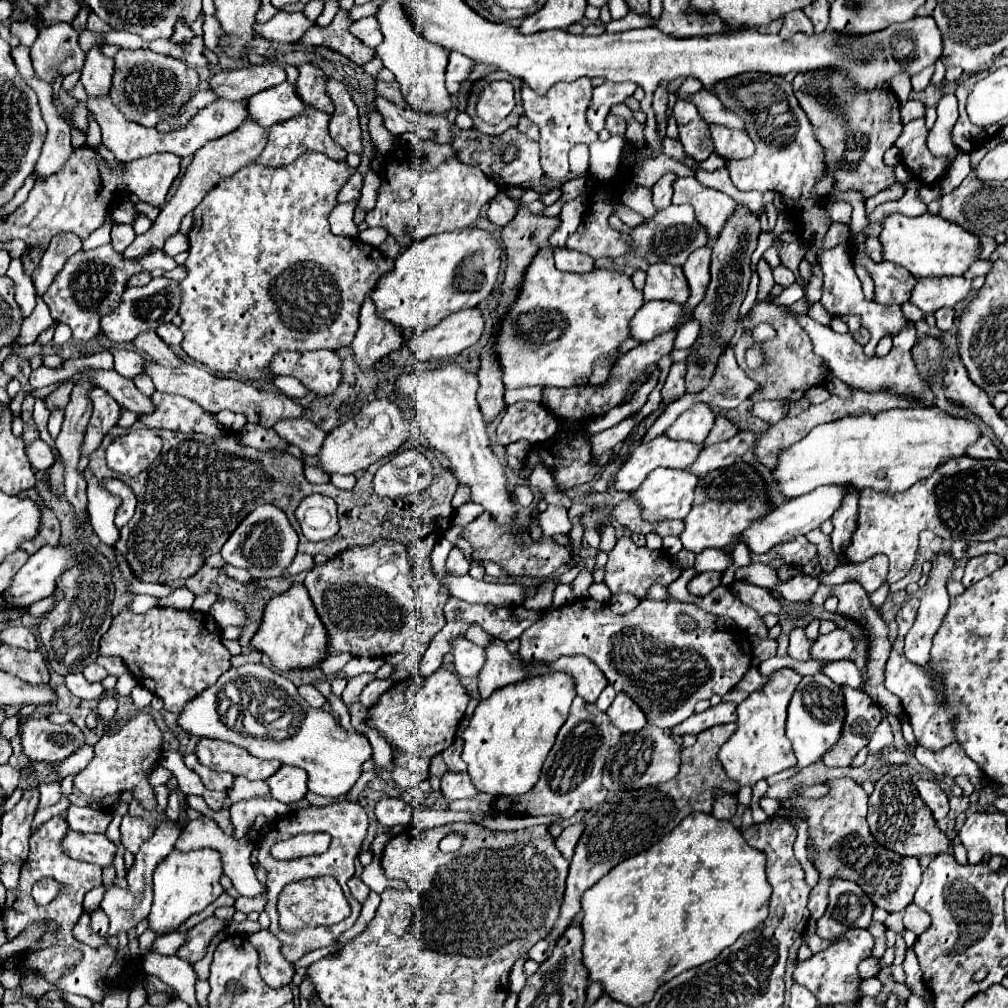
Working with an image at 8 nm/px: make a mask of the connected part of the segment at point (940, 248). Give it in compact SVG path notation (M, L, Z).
M925 212L923 216L905 216L905 214L889 214L883 222L883 232L879 236L881 244L883 244L883 258L895 264L901 264L903 268L907 268L917 280L919 278L943 278L943 276L963 276L969 266L973 262L979 260L981 256L981 242L975 234L959 228L957 224L951 224L947 220L943 220L941 216L933 216L929 212Z

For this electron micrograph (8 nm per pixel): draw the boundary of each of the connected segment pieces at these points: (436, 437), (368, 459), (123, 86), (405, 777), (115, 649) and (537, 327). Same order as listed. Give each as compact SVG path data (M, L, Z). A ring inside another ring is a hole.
M443 362L437 368L399 374L395 386L399 394L403 394L415 408L421 422L423 438L429 442L431 448L441 450L451 460L451 470L455 472L459 484L467 484L471 488L471 500L481 504L501 524L513 522L517 508L513 506L507 492L505 470L491 452L485 434L485 420L477 404L477 374L465 370L457 362Z
M373 400L367 406L363 406L353 418L349 418L347 422L343 422L341 426L337 426L335 430L331 430L325 436L325 440L321 444L321 450L319 450L319 464L317 464L317 468L327 472L327 474L353 474L359 468L365 470L375 460L395 452L407 438L409 438L409 422L403 418L403 414L397 408L397 404L393 404L389 400Z
M137 48L119 50L113 60L115 74L109 96L113 104L127 116L127 120L133 120L137 124L147 122L149 126L153 126L161 120L175 116L175 112L179 112L179 108L185 106L187 100L195 94L199 82L197 72L173 56L157 54L147 48Z
M437 668L429 678L423 676L415 676L415 678L405 678L399 680L397 684L393 684L381 698L379 702L371 708L369 712L369 726L377 728L383 732L383 736L387 738L387 742L391 746L399 748L399 758L393 760L395 768L393 768L393 778L401 788L413 788L417 786L421 780L427 780L427 772L429 772L429 762L435 754L443 752L443 748L449 748L455 740L455 728L459 724L459 720L463 718L465 710L469 704L469 694L465 690L465 686L461 684L459 676L447 668Z
M155 606L145 614L135 614L129 612L129 608L123 608L113 618L111 628L101 636L99 652L103 656L121 656L129 672L137 678L137 682L149 688L155 696L159 696L165 702L165 708L175 714L181 714L187 702L199 696L199 692L203 692L205 688L213 686L217 678L231 668L231 654L221 642L219 624L211 620L211 614L203 614L195 610L175 610L175 608Z
M543 246L537 252L535 260L527 268L527 276L523 280L523 294L515 302L513 310L501 322L501 332L499 332L499 358L501 358L501 364L503 364L505 390L509 390L509 388L521 388L521 386L557 386L557 388L569 388L569 386L575 386L577 380L589 378L593 374L593 366L595 366L595 360L597 358L609 358L609 360L613 360L617 356L621 344L631 336L631 320L633 320L635 312L645 304L643 292L633 286L633 282L631 282L631 278L627 274L617 272L617 270L609 270L609 268L595 268L595 270L585 272L585 274L567 274L567 272L561 272L561 270L555 268L555 262L553 262L551 252L553 252L551 246Z

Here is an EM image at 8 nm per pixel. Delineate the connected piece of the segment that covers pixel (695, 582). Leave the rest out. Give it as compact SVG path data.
M701 572L687 584L687 590L693 596L705 596L719 584L721 584L721 572Z

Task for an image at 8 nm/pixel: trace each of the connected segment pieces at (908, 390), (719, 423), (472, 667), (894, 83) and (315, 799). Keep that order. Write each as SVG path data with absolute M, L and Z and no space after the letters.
M779 306L781 312L785 316L791 316L811 338L813 342L813 348L815 348L815 354L819 358L823 358L823 362L831 368L833 376L837 376L839 380L843 380L847 386L853 386L853 388L863 388L863 390L881 390L881 388L887 388L895 394L903 394L903 396L913 396L919 400L921 406L933 406L935 404L935 396L931 392L929 386L925 386L925 382L919 378L919 372L911 360L911 346L913 342L917 340L917 330L915 330L915 324L913 322L907 322L897 334L895 334L895 342L893 342L893 348L887 356L883 358L867 358L863 354L863 348L859 342L853 340L853 336L847 332L847 334L839 334L835 332L831 326L823 326L819 322L815 322L813 318L809 318L807 314L795 314L791 312L789 306Z
M719 414L717 420L715 420L715 428L709 432L709 436L707 436L707 440L705 440L705 446L715 444L715 442L723 442L723 440L727 440L727 438L733 438L733 436L737 434L737 430L739 430L739 428L729 420L729 416Z
M457 636L451 640L451 654L455 658L455 670L459 676L475 678L479 668L483 666L483 648L467 640L465 636Z
M895 76L895 80L891 80L889 88L895 92L895 96L901 100L901 104L905 104L911 94L911 80L909 80L909 76Z
M310 791L307 792L305 798L310 802L312 806L324 806L324 807L333 804L334 802L342 802L345 799L344 796L339 796L337 798L327 798L327 797L323 798L317 794L313 794Z

